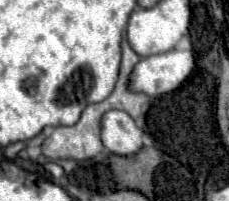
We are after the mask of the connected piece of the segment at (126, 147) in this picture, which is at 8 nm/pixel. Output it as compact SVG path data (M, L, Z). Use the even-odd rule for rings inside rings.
M109 111L103 117L103 145L109 153L131 157L143 149L143 131L125 111Z

